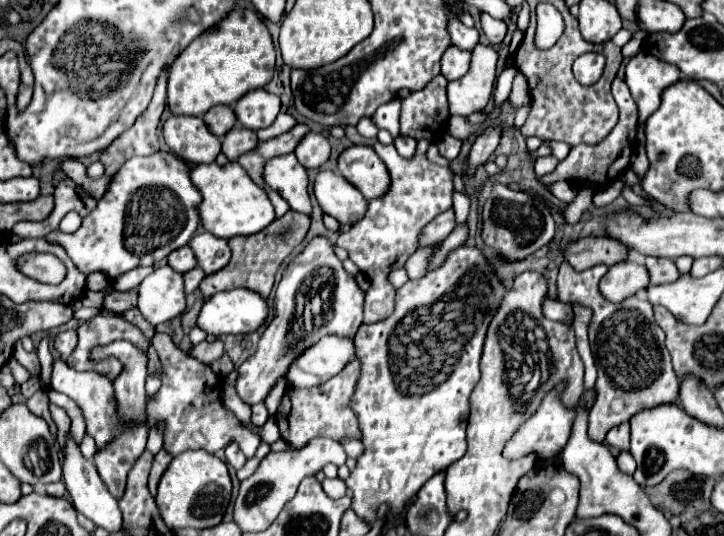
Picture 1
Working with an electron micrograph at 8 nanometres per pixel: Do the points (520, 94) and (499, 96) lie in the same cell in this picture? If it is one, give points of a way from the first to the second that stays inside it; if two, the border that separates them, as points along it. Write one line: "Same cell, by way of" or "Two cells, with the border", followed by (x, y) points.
Two cells, with the border (509, 99), (509, 93), (511, 92), (511, 87), (515, 75), (519, 73)

